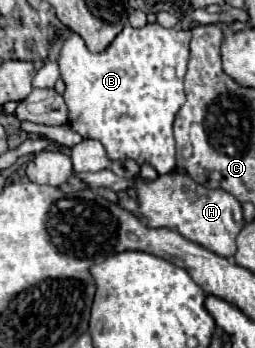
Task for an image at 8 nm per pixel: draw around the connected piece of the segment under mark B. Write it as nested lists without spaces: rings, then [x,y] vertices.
[[[157,22],[143,28],[125,26],[111,46],[101,54],[91,54],[79,34],[65,38],[57,64],[67,86],[63,96],[69,106],[69,126],[83,138],[99,140],[105,146],[109,160],[133,158],[137,164],[151,164],[157,174],[167,174],[177,168],[173,120],[185,102],[183,78],[189,60],[189,40],[191,30],[163,28]]]

